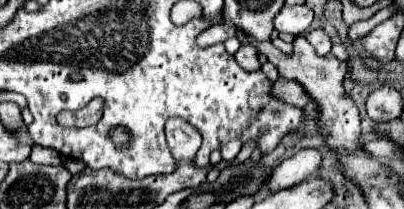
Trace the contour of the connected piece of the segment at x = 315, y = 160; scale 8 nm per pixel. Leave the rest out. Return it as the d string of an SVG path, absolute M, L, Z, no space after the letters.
M300 149L296 155L284 159L280 167L272 173L272 183L268 183L268 191L274 193L278 189L292 187L296 183L302 183L306 177L316 175L318 167L322 163L322 155L318 149Z

